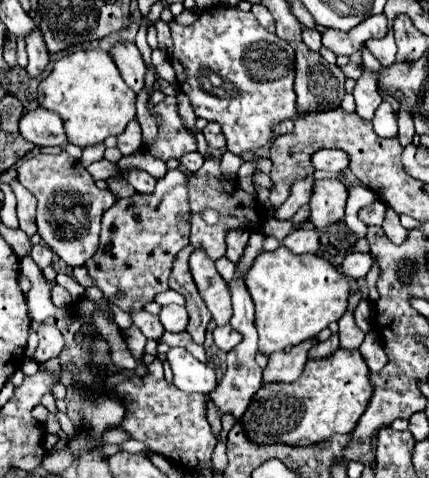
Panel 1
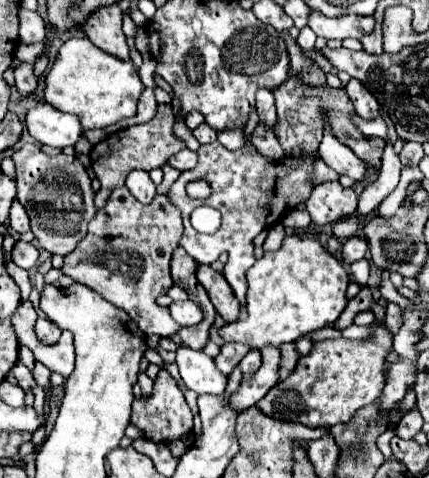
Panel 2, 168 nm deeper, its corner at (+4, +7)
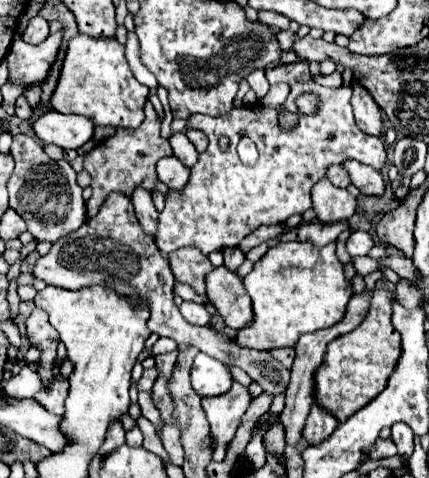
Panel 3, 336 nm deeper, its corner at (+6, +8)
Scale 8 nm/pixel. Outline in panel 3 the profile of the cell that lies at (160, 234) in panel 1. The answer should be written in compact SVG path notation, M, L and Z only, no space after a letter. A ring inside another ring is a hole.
M109 194L109 198L103 202L95 218L87 220L77 232L71 232L69 236L57 240L45 256L37 258L31 274L51 286L67 290L79 290L85 286L101 284L113 288L121 296L139 294L149 302L151 308L151 318L149 318L151 332L173 338L177 344L195 346L197 350L213 356L223 364L239 366L251 376L253 382L257 382L263 388L263 392L271 396L285 392L289 386L289 370L269 352L241 348L235 342L235 338L229 338L219 330L213 330L209 326L193 326L187 320L183 320L179 308L173 302L175 278L169 268L169 262L167 258L163 258L155 242L149 240L149 236L141 230L135 218L133 204L123 194Z

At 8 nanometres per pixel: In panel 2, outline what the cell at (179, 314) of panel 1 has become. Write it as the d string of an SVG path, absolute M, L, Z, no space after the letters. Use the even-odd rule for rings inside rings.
M175 301L169 305L171 317L183 327L183 325L197 325L203 319L201 309L193 301Z

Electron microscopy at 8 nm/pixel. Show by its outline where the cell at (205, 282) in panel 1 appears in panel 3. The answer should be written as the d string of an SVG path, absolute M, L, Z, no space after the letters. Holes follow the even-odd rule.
M225 266L207 274L207 296L229 328L241 330L253 320L253 308L243 280Z

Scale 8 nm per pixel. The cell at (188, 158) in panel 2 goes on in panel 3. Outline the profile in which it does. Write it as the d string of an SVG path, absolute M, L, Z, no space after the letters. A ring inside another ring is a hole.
M169 156L169 158L163 158L157 162L157 174L159 174L159 180L171 188L171 190L181 190L185 188L187 180L189 180L189 170L183 166L183 162L175 156Z

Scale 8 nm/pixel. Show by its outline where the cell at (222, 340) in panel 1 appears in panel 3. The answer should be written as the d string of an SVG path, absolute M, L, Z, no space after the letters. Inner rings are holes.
M279 242L269 248L253 272L243 278L247 294L253 300L255 320L237 332L237 342L255 350L289 348L297 344L301 334L339 322L353 296L353 286L345 278L335 251L335 242L321 248L311 242Z

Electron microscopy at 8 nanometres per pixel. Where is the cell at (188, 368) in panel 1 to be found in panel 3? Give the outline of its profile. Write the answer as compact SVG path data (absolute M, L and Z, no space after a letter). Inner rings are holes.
M199 352L191 370L191 384L199 396L221 396L231 388L233 376L225 364Z

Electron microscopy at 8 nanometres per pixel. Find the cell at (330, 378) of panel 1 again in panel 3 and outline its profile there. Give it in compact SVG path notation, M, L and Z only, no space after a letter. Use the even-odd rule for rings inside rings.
M377 290L371 300L369 316L353 332L335 338L327 346L323 364L315 372L315 388L319 386L315 398L331 410L339 422L367 406L387 386L387 380L397 366L401 356L401 336L391 324L391 304L393 296L387 296L387 290Z

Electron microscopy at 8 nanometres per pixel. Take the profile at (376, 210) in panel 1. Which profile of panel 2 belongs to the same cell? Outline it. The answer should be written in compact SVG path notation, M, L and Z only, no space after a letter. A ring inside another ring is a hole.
M327 181L315 185L307 199L307 211L315 225L335 223L337 219L349 217L357 211L357 193L341 187L339 181Z

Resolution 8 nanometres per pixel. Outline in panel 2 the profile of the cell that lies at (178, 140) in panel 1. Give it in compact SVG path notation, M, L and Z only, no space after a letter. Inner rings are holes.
M159 103L157 105L157 113L151 121L141 123L141 125L133 125L127 127L123 131L117 131L113 135L109 135L105 141L97 143L91 151L91 167L95 171L95 177L101 181L101 189L95 195L95 205L97 209L103 209L107 197L111 195L111 191L115 187L125 185L125 177L129 171L133 169L143 169L143 171L151 171L155 167L161 167L171 155L179 153L181 149L185 149L187 145L173 133L175 127L175 115L171 109L171 103Z

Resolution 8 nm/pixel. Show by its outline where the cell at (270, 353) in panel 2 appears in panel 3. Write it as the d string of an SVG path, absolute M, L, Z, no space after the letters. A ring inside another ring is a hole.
M235 382L227 394L201 400L201 408L205 410L205 416L211 426L215 462L221 462L225 458L227 446L233 440L235 430L241 424L241 416L245 414L249 404L251 396L247 388L241 386L239 382Z

